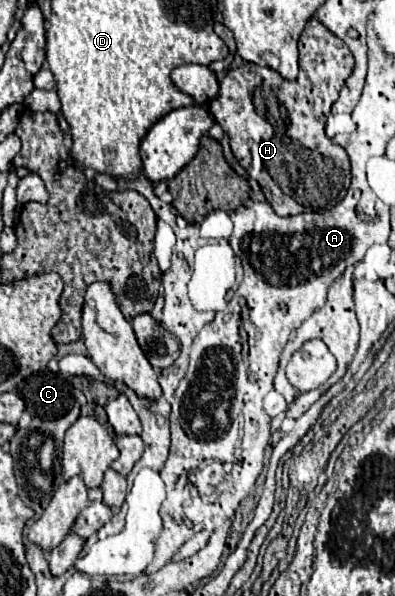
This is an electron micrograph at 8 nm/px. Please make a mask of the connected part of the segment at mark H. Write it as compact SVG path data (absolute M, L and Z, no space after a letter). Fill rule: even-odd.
M310 18L298 40L300 48L300 74L298 80L280 78L278 72L270 68L260 68L258 64L246 64L242 68L230 70L220 82L220 96L208 104L208 112L230 136L230 146L244 170L260 184L268 204L278 216L294 216L302 212L324 212L336 206L346 188L350 186L350 160L342 146L334 144L324 134L324 126L338 94L354 70L354 56L348 46L334 36L318 18Z

